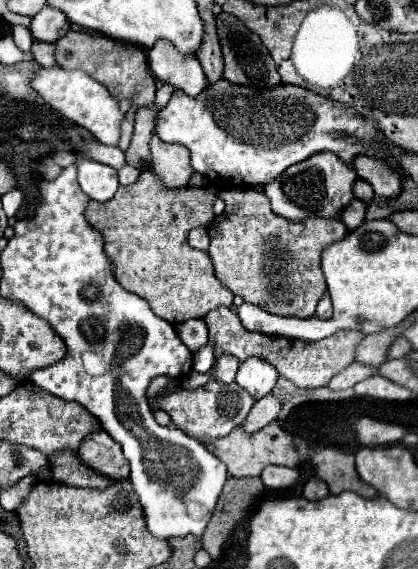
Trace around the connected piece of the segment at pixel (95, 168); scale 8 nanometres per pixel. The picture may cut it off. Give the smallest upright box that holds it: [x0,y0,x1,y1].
[76,158,118,202]

